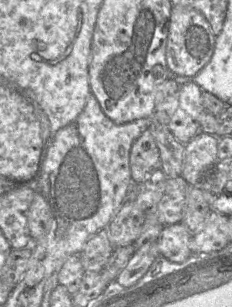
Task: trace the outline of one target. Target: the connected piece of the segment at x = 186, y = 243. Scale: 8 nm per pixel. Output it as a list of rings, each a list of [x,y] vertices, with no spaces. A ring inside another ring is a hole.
[[[181,222],[164,226],[156,241],[159,255],[172,262],[185,261],[192,254],[190,250],[192,235]]]

